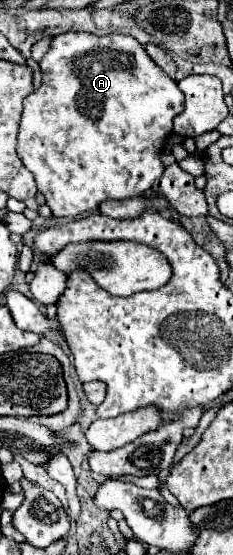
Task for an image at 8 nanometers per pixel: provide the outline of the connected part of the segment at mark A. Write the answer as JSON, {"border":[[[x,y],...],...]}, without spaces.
{"border":[[[61,33],[53,39],[49,51],[45,53],[45,57],[39,63],[41,67],[41,87],[35,89],[31,95],[25,97],[23,101],[23,115],[21,115],[21,123],[19,123],[19,133],[17,133],[17,155],[23,161],[23,165],[35,175],[37,181],[37,189],[45,195],[47,205],[51,207],[55,217],[81,217],[87,211],[97,209],[103,201],[107,199],[127,199],[127,197],[137,197],[143,195],[145,191],[151,189],[153,181],[163,175],[165,167],[161,163],[161,153],[165,147],[167,137],[173,131],[173,117],[179,115],[183,111],[183,93],[177,87],[177,81],[171,81],[169,75],[159,69],[153,59],[147,55],[145,47],[131,35],[121,35],[121,33],[113,33],[113,35],[91,35],[91,33]]]}

